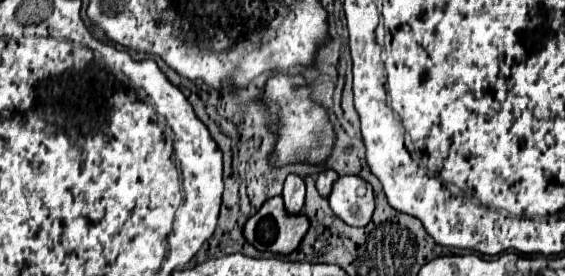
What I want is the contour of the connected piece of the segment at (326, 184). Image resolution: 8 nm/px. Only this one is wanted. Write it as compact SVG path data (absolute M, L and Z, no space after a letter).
M324 170L320 172L318 180L316 180L316 188L318 188L318 194L328 198L330 192L332 192L332 184L338 180L338 174L334 170Z

